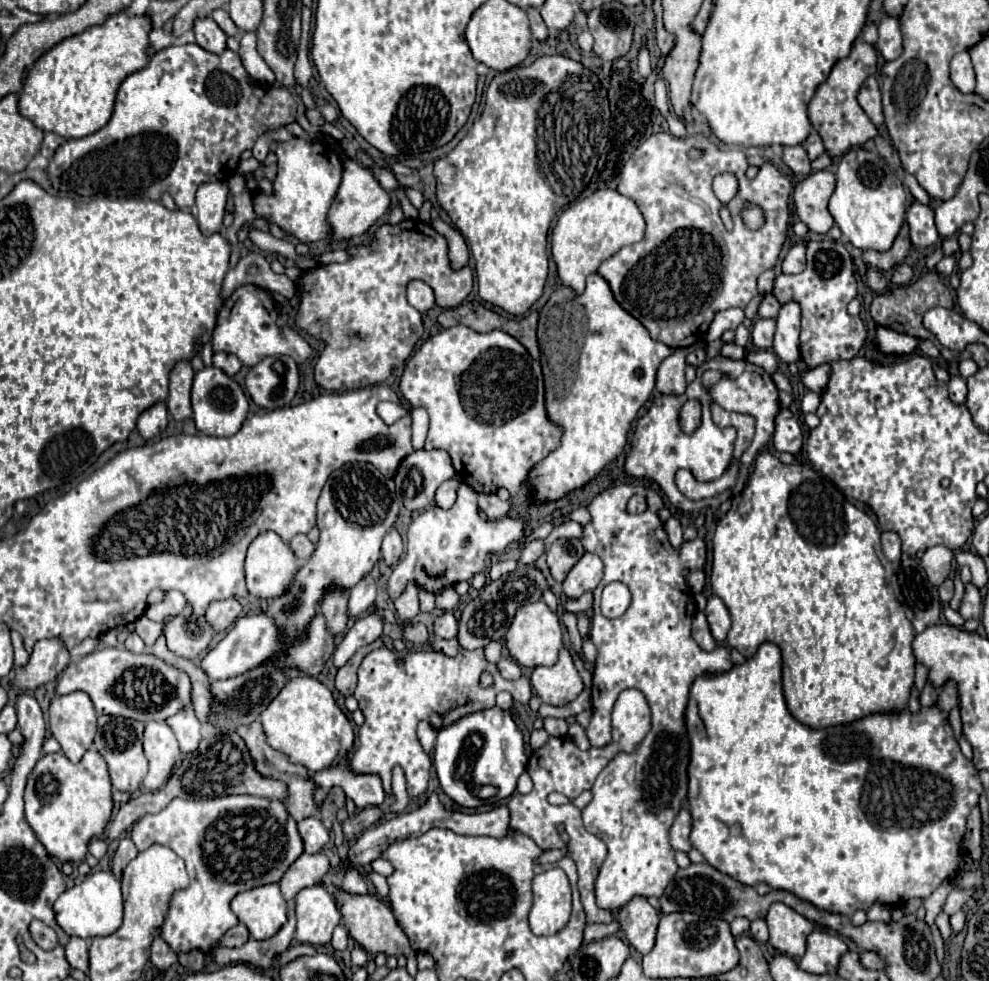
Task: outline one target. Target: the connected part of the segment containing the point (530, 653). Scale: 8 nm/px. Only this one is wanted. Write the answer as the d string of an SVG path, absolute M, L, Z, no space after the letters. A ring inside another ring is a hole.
M542 600L534 604L524 604L516 610L514 622L508 628L508 650L514 660L518 660L520 666L552 666L558 660L558 652L564 646L564 634L562 634L562 624L556 612L552 612Z

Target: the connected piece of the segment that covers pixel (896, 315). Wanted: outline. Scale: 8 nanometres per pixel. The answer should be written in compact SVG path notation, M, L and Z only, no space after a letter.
M928 272L926 276L922 276L920 280L916 280L912 284L898 286L894 290L880 294L880 296L874 296L872 306L870 306L870 314L878 326L884 326L884 328L890 328L896 332L904 332L914 338L932 338L932 334L928 334L928 330L922 324L924 312L928 312L932 306L944 306L944 308L954 306L950 290L946 288L946 284L940 280L940 276L936 272Z

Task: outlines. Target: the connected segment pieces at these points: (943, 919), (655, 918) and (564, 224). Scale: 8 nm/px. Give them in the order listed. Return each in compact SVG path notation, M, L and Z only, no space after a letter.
M940 912L940 914L938 914L938 918L936 918L936 926L940 928L942 938L948 940L950 934L952 934L952 928L950 928L950 916L948 916L946 912Z
M634 898L618 912L618 922L628 938L630 946L634 946L640 954L648 954L656 942L656 928L660 922L658 912L648 904L646 898Z
M598 190L566 208L552 230L552 258L558 266L560 284L572 288L576 294L582 294L588 274L594 274L596 268L620 248L640 242L642 236L644 218L636 208L636 202L620 196L616 190Z

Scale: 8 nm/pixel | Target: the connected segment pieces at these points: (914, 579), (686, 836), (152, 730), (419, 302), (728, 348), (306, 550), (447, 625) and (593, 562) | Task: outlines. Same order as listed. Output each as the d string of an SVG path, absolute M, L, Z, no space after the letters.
M904 554L900 566L892 576L892 590L898 604L904 608L906 618L912 622L914 630L920 634L928 626L940 622L940 598L936 586L930 584L924 568L916 558Z
M686 808L680 810L680 814L674 820L674 826L670 830L670 844L674 850L680 852L690 852L692 844L690 844L690 832L692 832L692 816Z
M148 722L146 724L144 754L148 760L148 774L144 778L144 788L156 790L168 782L172 768L180 756L176 736L166 722Z
M410 280L408 282L408 288L406 288L406 296L408 296L408 302L418 312L428 312L434 306L434 292L422 280Z
M734 342L724 343L721 347L720 353L722 356L734 360L740 360L746 356L744 347L738 346L734 344Z
M296 534L296 536L290 540L290 548L296 552L298 564L304 564L304 562L314 554L314 544L308 540L306 534Z
M446 612L446 614L438 616L438 618L434 620L434 632L436 632L438 638L446 638L446 640L456 638L458 622L456 622L454 614L452 614L452 612Z
M586 552L570 570L562 588L568 598L580 598L584 592L592 592L602 578L604 564L596 554Z

